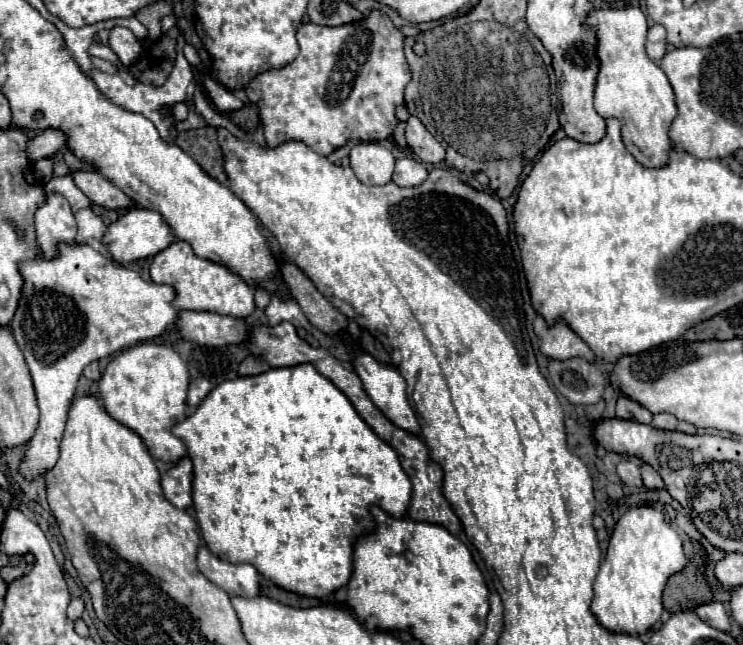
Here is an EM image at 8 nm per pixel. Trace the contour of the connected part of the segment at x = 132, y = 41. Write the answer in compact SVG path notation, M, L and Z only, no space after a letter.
M121 26L111 30L109 48L119 56L119 60L123 62L125 68L131 68L139 60L141 52L143 52L143 48L137 42L137 38L133 36L133 32L127 30L127 28L121 28Z

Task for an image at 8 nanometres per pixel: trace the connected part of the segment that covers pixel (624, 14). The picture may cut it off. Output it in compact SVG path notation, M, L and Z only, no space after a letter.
M637 6L593 8L585 26L595 30L599 74L595 84L595 110L603 118L621 120L621 138L627 150L649 168L663 166L669 156L669 124L677 116L673 88L665 72L645 54L647 18Z

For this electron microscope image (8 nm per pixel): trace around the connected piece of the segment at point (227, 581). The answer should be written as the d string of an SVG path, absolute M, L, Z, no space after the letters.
M201 546L197 554L197 566L207 580L217 584L231 596L255 598L261 594L263 578L249 564L229 564L213 556L205 546Z

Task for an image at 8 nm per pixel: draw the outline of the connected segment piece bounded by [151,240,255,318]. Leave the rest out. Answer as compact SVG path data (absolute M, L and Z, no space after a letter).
M177 240L169 248L161 250L151 264L151 280L157 284L169 284L177 290L175 306L177 310L191 310L191 312L215 312L223 316L247 318L255 310L253 302L253 288L249 288L237 274L227 270L221 264L197 258L193 248Z

